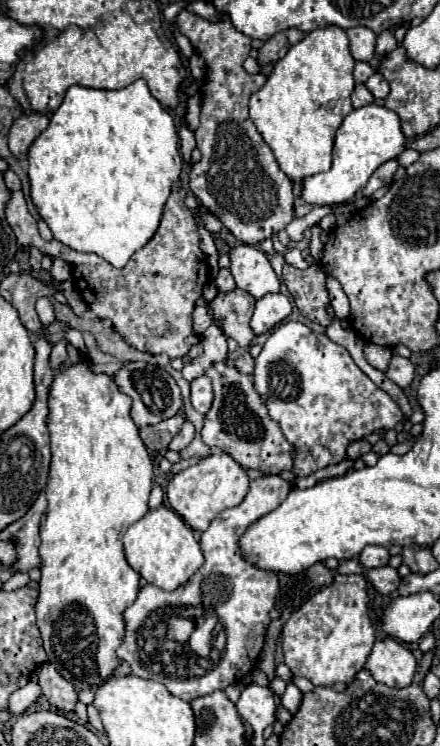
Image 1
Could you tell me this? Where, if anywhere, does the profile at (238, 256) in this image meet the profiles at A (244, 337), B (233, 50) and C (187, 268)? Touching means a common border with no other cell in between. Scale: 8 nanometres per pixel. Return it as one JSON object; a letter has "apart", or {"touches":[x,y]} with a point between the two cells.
{"A":{"touches":[247,292]},"B":{"touches":[248,244]},"C":"apart"}

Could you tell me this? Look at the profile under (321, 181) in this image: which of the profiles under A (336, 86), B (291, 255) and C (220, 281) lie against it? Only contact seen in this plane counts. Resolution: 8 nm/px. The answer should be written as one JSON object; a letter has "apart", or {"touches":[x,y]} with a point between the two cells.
{"A":{"touches":[332,151]},"B":"apart","C":"apart"}

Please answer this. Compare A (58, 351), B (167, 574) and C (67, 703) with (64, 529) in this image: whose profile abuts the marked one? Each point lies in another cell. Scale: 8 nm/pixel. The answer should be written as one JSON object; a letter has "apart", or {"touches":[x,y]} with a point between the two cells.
{"A":{"touches":[59,366]},"B":{"touches":[123,544]},"C":{"touches":[62,675]}}

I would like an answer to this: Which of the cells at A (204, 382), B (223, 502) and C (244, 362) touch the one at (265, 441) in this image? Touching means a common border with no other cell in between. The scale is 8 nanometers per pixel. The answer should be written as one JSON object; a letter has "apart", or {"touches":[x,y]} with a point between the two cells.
{"A":{"touches":[212,391]},"B":{"touches":[231,457]},"C":{"touches":[240,371]}}

